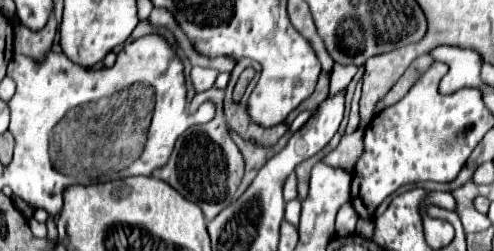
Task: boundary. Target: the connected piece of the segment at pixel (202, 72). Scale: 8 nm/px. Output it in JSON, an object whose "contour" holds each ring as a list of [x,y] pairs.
{"contour":[[[194,67],[192,73],[190,73],[190,79],[192,79],[196,93],[210,89],[214,85],[216,77],[218,77],[218,73],[214,69],[202,69],[202,67]]]}

